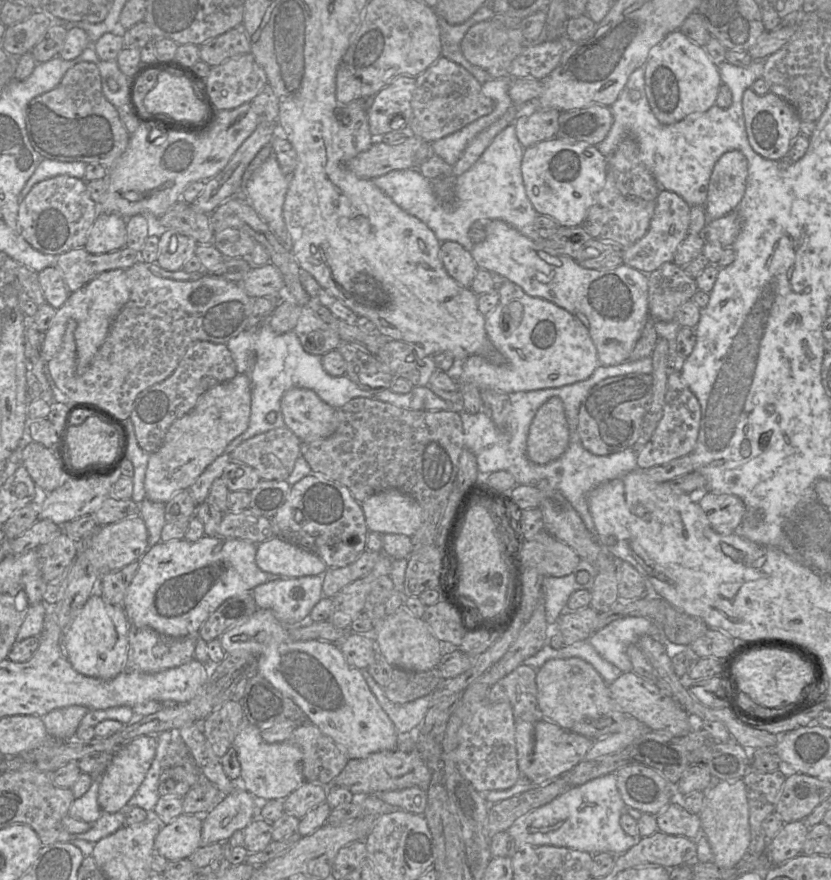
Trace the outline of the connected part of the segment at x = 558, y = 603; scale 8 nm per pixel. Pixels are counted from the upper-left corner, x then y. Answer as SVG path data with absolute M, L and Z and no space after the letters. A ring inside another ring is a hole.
M581 559L572 573L563 577L544 576L542 580L542 598L545 606L545 616L548 625L557 622L565 611L570 595L576 590L590 591L596 576L596 568L586 560ZM585 570L589 574L589 581L579 584L576 574Z

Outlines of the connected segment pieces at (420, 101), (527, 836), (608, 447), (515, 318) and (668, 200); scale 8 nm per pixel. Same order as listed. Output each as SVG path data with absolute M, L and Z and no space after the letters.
M441 56L425 72L416 77L411 101L410 135L427 143L455 133L478 118L490 114L495 102L482 92L482 84L461 65Z
M615 773L595 778L580 786L569 787L551 802L534 809L513 822L515 849L556 846L588 852L592 855L610 853L620 855L633 847L639 838L624 832L620 818L627 806L617 788Z
M627 374L604 379L596 384L581 403L577 431L583 447L597 456L611 455L636 443L643 418L653 396L651 374Z
M509 280L497 287L497 292L499 303L485 317L484 328L505 362L495 365L482 356L469 356L458 383L497 393L523 393L586 380L601 366L588 329L575 316L547 300L527 295Z
M660 190L647 233L631 246L623 247L623 264L648 275L661 265L672 262L679 245L688 235L690 208L676 193Z

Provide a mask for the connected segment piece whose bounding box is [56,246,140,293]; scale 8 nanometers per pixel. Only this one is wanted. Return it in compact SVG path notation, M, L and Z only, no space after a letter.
M123 247L104 254L91 254L76 248L58 255L56 267L61 271L69 291L75 292L109 270L128 269L140 261L140 253Z

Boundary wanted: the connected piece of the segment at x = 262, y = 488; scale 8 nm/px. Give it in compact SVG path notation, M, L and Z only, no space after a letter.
M261 480L250 493L249 510L256 515L272 518L285 503L291 490L286 480Z

